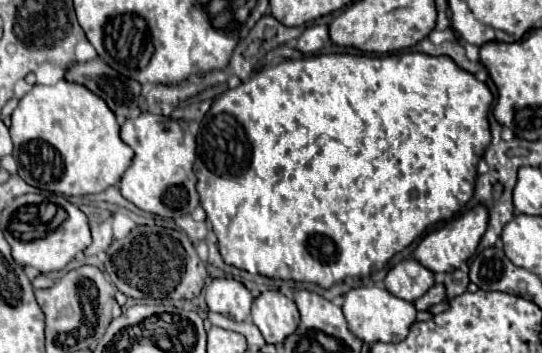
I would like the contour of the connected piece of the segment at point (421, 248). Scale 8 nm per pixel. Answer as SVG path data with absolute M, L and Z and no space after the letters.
M475 205L473 209L469 209L467 213L455 217L453 221L449 221L447 225L443 225L437 231L431 231L427 237L423 237L423 241L417 245L415 249L415 259L427 267L433 273L451 273L455 269L459 269L463 263L467 263L473 253L477 251L485 231L487 231L487 221L489 221L489 213L485 205Z

